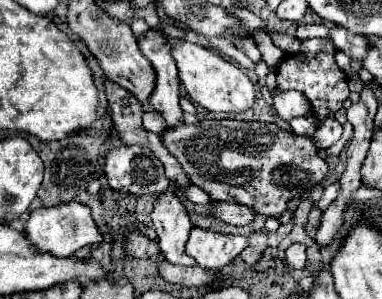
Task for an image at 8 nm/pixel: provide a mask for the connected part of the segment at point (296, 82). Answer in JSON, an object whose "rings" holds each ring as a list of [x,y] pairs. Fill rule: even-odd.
{"rings":[[[306,39],[302,43],[300,55],[286,55],[282,65],[276,71],[278,89],[280,91],[288,91],[288,89],[300,91],[310,101],[312,113],[318,119],[318,123],[322,123],[328,115],[334,115],[350,95],[348,77],[336,65],[334,53],[336,53],[336,49],[330,39]]]}

